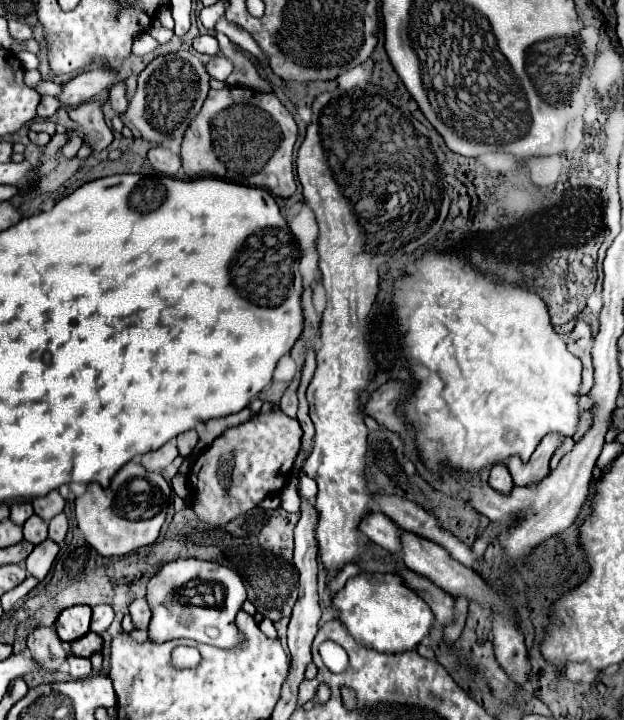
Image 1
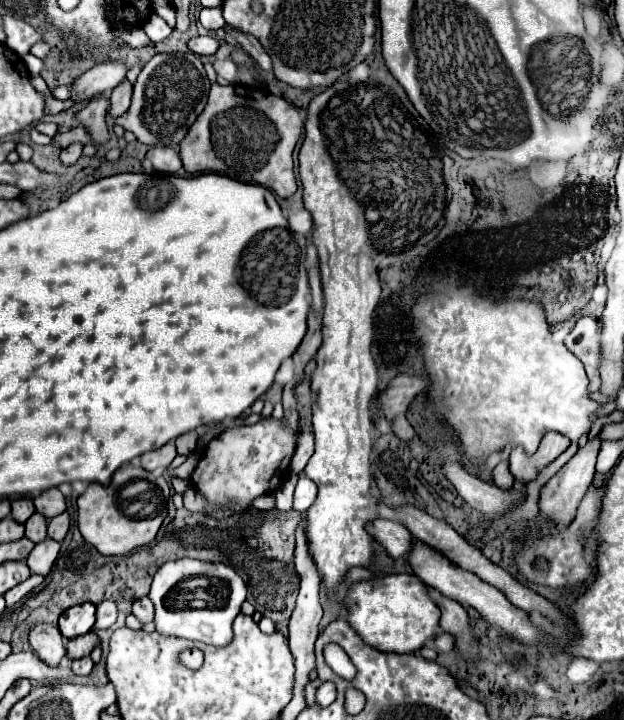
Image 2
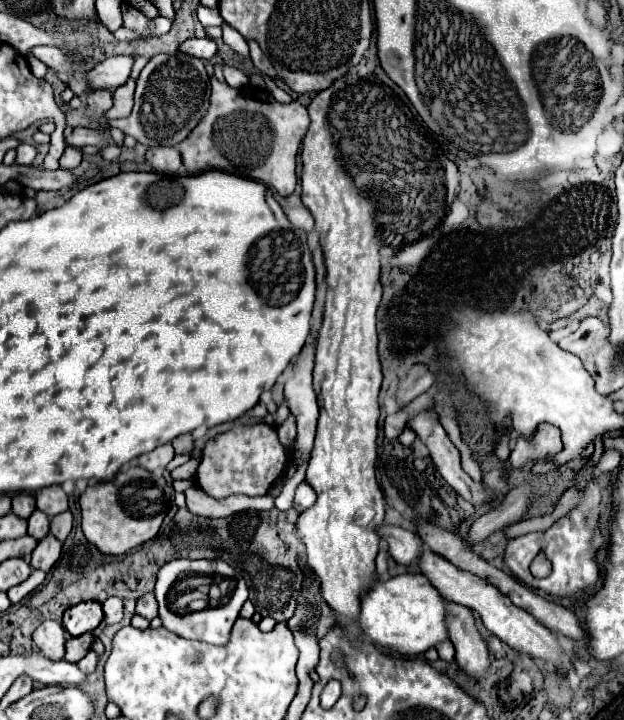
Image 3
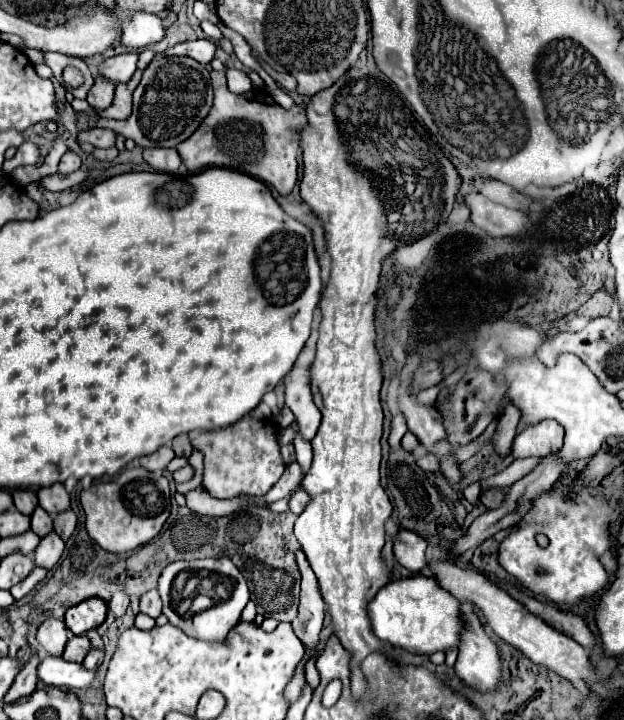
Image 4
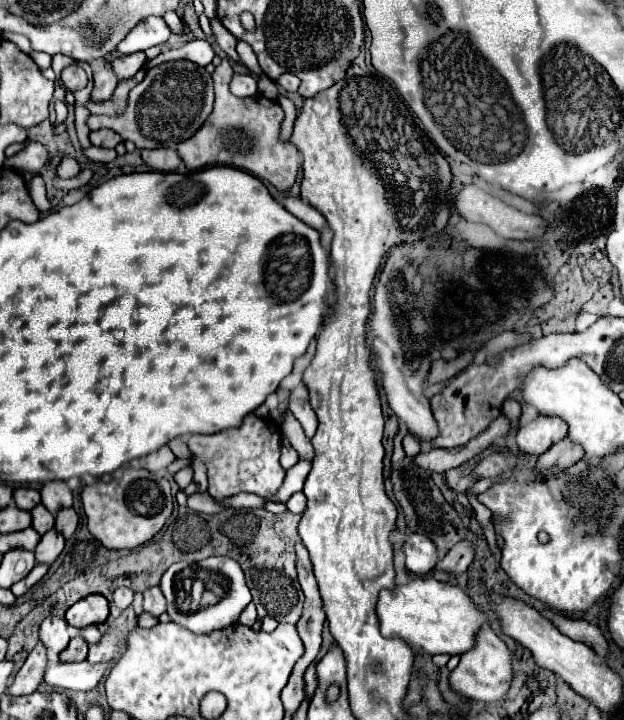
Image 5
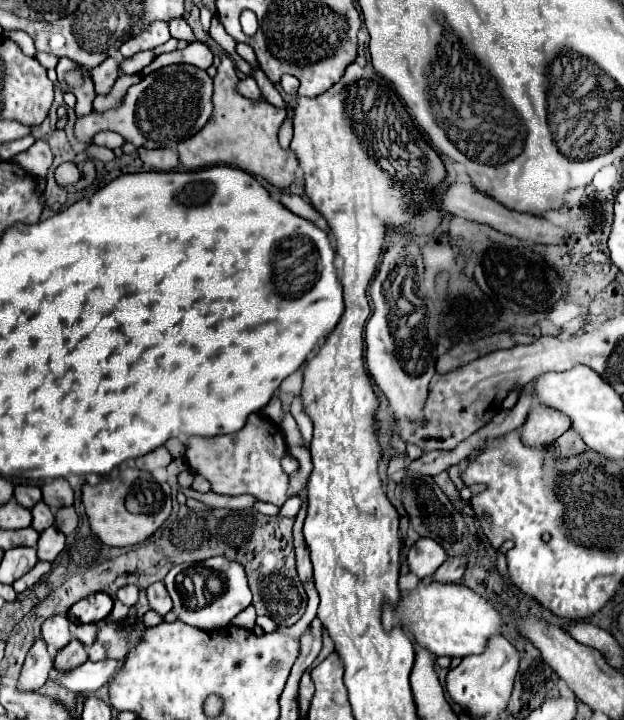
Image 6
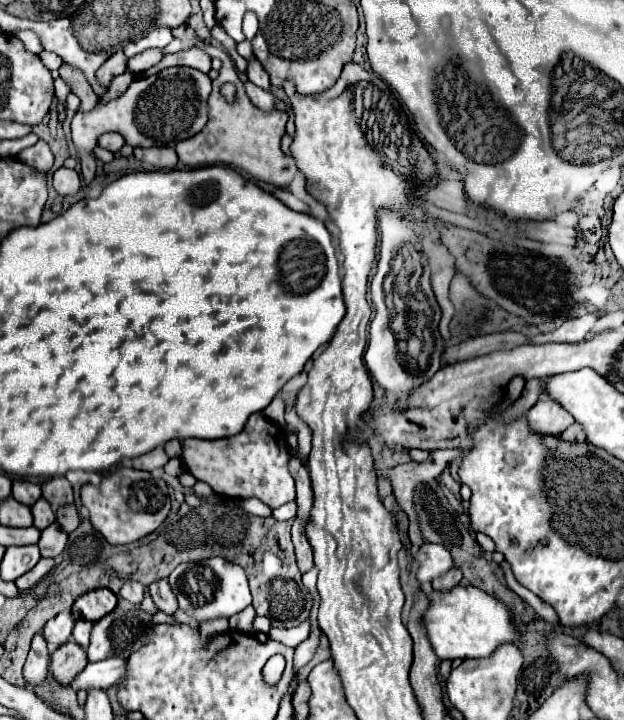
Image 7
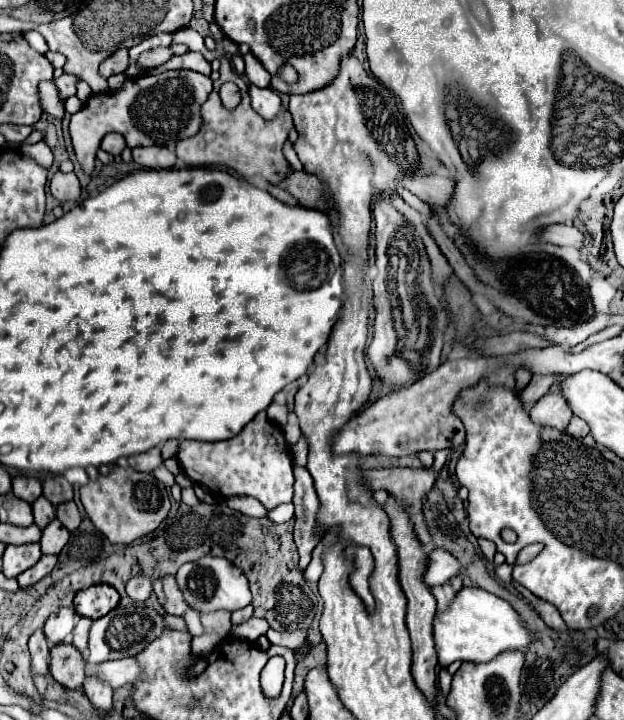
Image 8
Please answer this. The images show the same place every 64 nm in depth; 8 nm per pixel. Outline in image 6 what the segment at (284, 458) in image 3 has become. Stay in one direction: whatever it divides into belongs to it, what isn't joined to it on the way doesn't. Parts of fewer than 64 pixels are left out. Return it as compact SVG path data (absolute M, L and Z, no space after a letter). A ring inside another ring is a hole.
M250 414L246 426L234 434L214 438L190 436L186 442L186 460L190 468L202 474L216 494L252 494L258 500L276 506L282 506L288 500L288 474L280 466L284 452L286 442L280 426L262 414Z

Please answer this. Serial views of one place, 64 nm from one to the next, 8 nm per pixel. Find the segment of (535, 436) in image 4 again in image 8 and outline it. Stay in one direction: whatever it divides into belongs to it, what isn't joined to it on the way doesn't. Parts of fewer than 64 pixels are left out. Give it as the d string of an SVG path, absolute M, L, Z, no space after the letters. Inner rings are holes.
M552 388L530 408L530 418L540 426L566 430L566 426L572 418L572 410L566 404L566 400L562 398L562 394L556 388Z

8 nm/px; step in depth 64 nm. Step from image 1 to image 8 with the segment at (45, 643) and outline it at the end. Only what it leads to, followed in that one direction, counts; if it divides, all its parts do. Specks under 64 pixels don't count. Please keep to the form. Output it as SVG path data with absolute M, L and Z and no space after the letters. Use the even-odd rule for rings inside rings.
M62 608L58 610L56 614L52 614L48 620L46 620L46 626L44 626L44 634L46 638L52 642L52 644L60 644L60 642L66 642L74 630L78 622L78 614L72 610L72 608Z

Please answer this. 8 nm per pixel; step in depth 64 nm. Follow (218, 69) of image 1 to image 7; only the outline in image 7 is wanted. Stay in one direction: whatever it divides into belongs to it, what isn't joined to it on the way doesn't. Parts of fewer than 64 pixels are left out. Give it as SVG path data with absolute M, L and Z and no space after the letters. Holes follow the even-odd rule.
M250 80L244 82L244 88L246 88L246 94L248 94L248 98L250 98L250 102L254 106L258 106L260 110L274 110L274 96L272 96L272 92L266 92L266 90L258 88Z

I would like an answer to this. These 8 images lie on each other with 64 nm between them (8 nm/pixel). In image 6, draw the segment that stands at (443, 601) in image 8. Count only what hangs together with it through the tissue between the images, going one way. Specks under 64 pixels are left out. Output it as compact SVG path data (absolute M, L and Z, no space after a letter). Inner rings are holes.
M458 554L458 556L448 556L446 562L434 572L434 580L436 582L460 582L464 570L466 570L466 556Z

